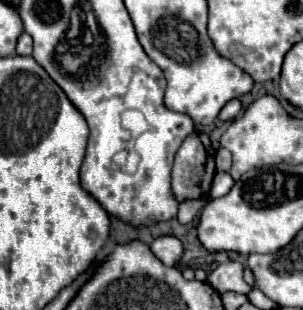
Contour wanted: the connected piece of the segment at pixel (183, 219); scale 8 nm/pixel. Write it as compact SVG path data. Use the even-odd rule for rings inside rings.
M203 198L180 203L178 206L178 214L177 214L178 221L183 225L189 223L203 208L204 205L205 205L205 199Z

